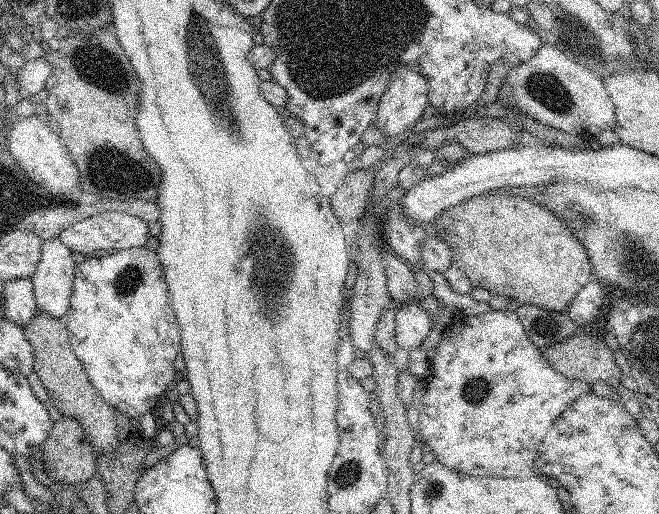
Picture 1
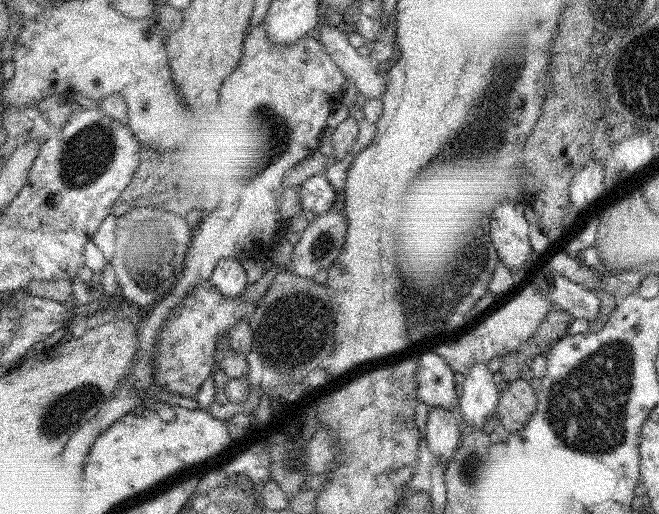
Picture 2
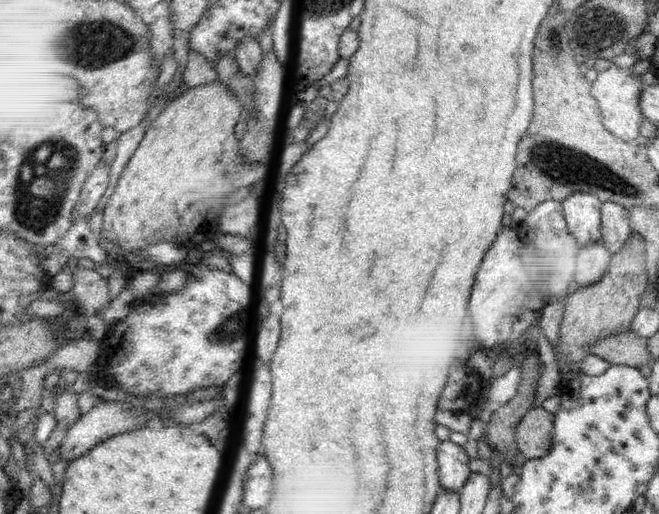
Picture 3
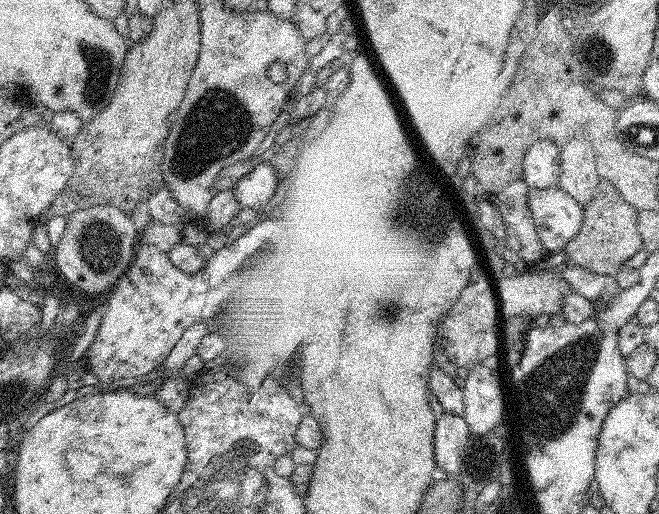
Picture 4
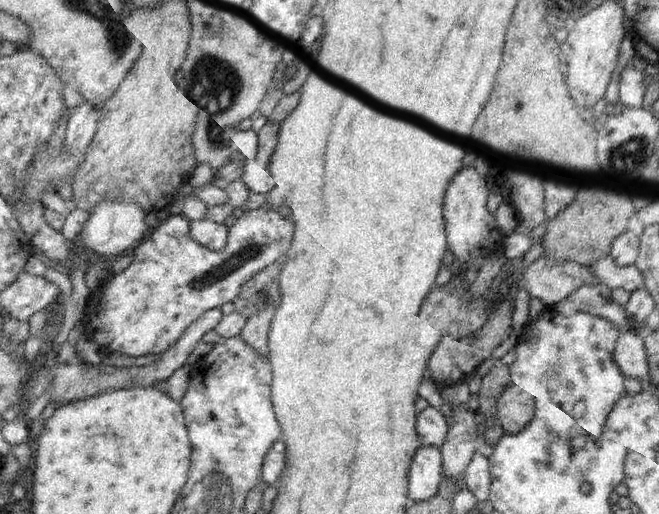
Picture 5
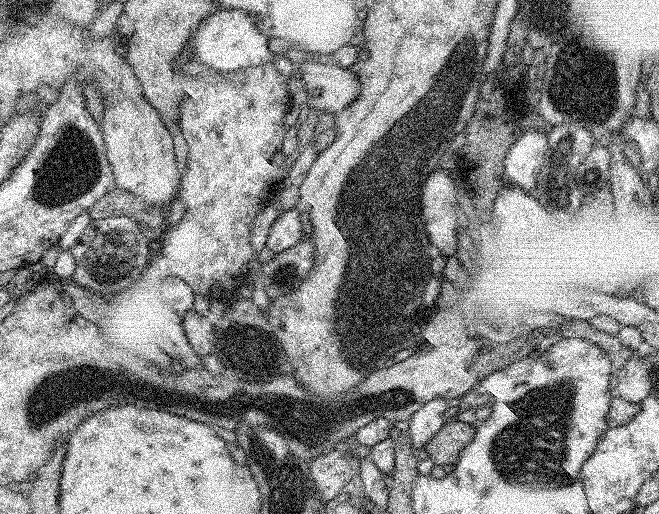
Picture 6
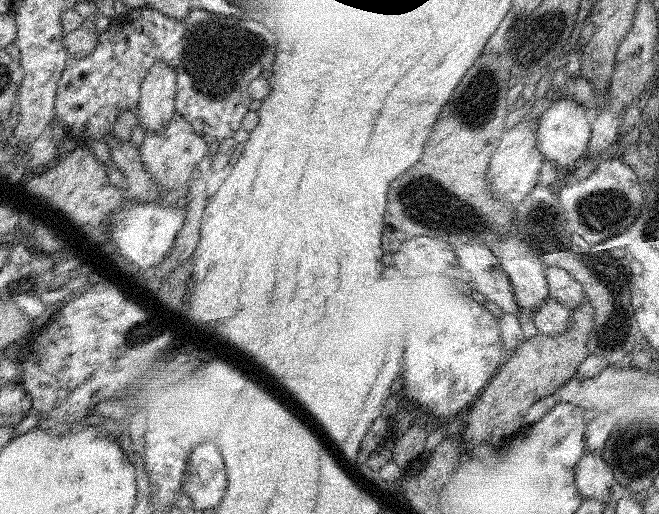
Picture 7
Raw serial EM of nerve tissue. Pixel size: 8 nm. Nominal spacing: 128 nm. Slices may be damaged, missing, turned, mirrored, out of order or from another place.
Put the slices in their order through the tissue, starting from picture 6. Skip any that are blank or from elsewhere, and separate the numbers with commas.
6, 2, 4, 5, 3, 7, 1

